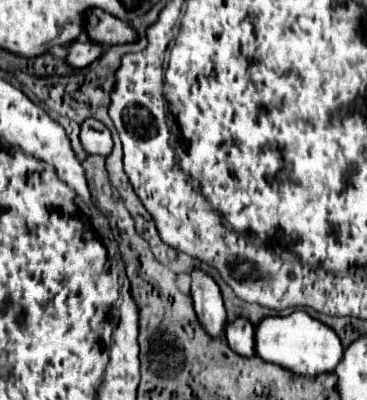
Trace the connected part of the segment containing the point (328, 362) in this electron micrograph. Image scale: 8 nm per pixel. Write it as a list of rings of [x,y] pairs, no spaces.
[[[294,311],[284,317],[266,317],[256,329],[256,355],[266,363],[274,363],[282,369],[288,369],[300,377],[316,377],[322,373],[332,373],[342,361],[344,347],[328,325],[310,317],[304,311]]]

